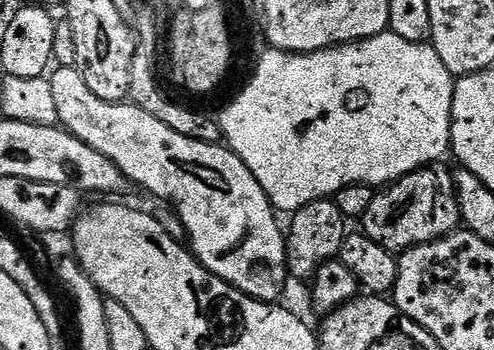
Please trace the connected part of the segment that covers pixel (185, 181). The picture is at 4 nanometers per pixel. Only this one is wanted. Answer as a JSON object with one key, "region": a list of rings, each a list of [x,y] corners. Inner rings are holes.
{"region":[[[59,67],[51,72],[50,82],[54,89],[54,106],[58,109],[58,123],[65,131],[70,132],[74,137],[78,137],[82,141],[86,141],[86,145],[90,145],[90,149],[98,149],[98,153],[102,153],[102,157],[110,157],[110,161],[114,161],[114,165],[118,165],[118,169],[128,179],[129,184],[145,187],[152,195],[157,195],[157,200],[163,201],[171,206],[176,215],[182,221],[184,233],[186,236],[187,246],[193,255],[196,256],[203,267],[210,273],[214,273],[222,281],[231,283],[233,287],[237,287],[244,295],[249,295],[251,299],[257,299],[263,303],[272,303],[284,291],[284,286],[290,283],[288,274],[288,248],[286,246],[286,235],[280,231],[280,223],[278,212],[272,203],[266,197],[266,193],[262,189],[262,185],[258,185],[258,181],[254,177],[254,173],[250,173],[250,169],[246,169],[246,165],[238,156],[232,152],[227,146],[217,145],[215,143],[203,143],[197,139],[186,137],[182,133],[174,133],[174,129],[170,129],[166,125],[162,125],[162,121],[158,121],[158,117],[150,117],[150,113],[146,113],[140,107],[131,101],[122,103],[107,103],[98,97],[94,97],[94,93],[90,90],[90,85],[86,85],[86,81],[82,81],[82,73],[77,71],[75,67]]]}

